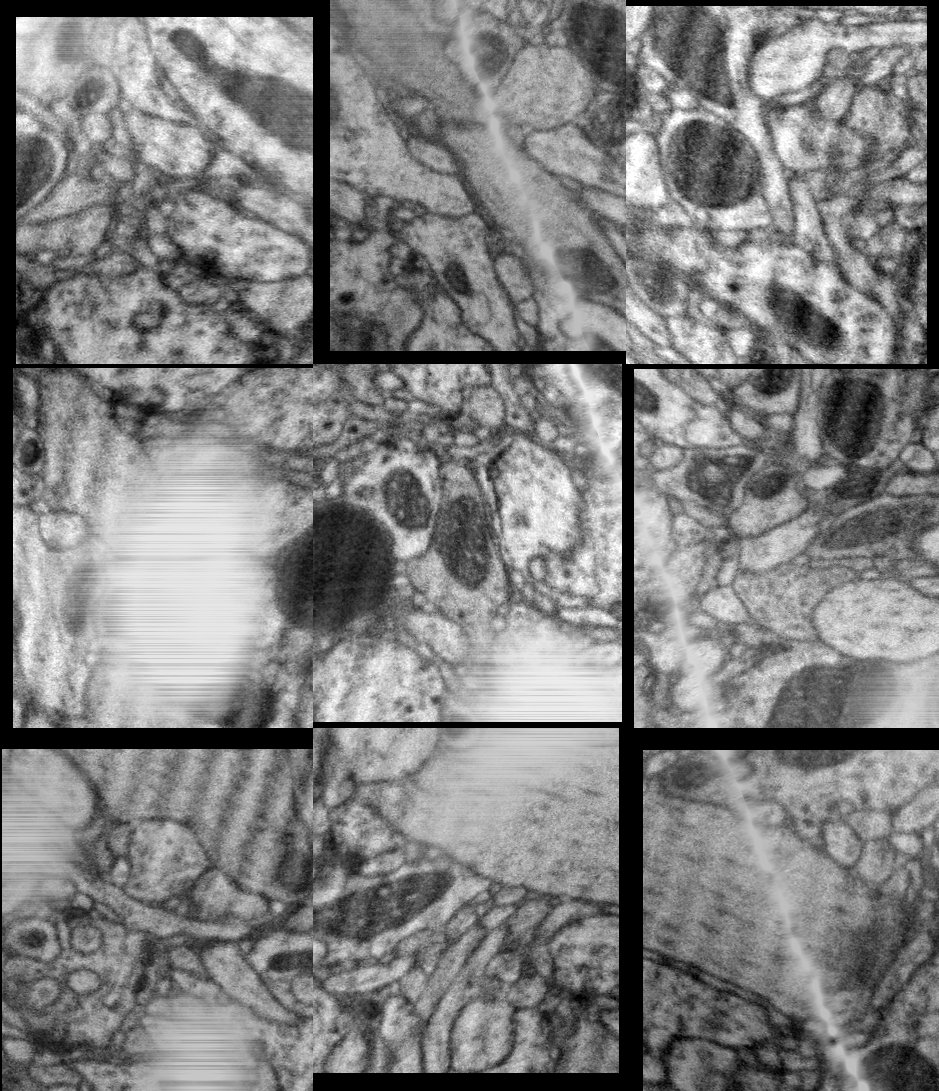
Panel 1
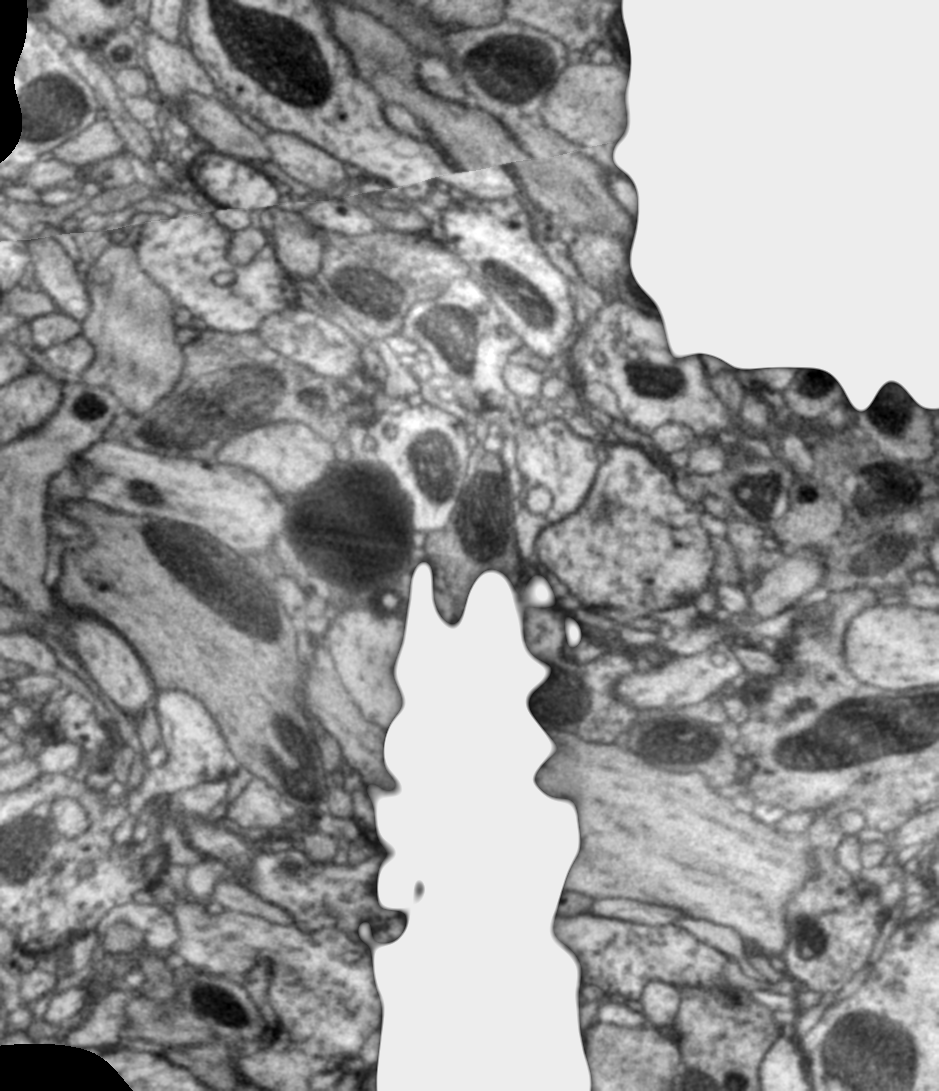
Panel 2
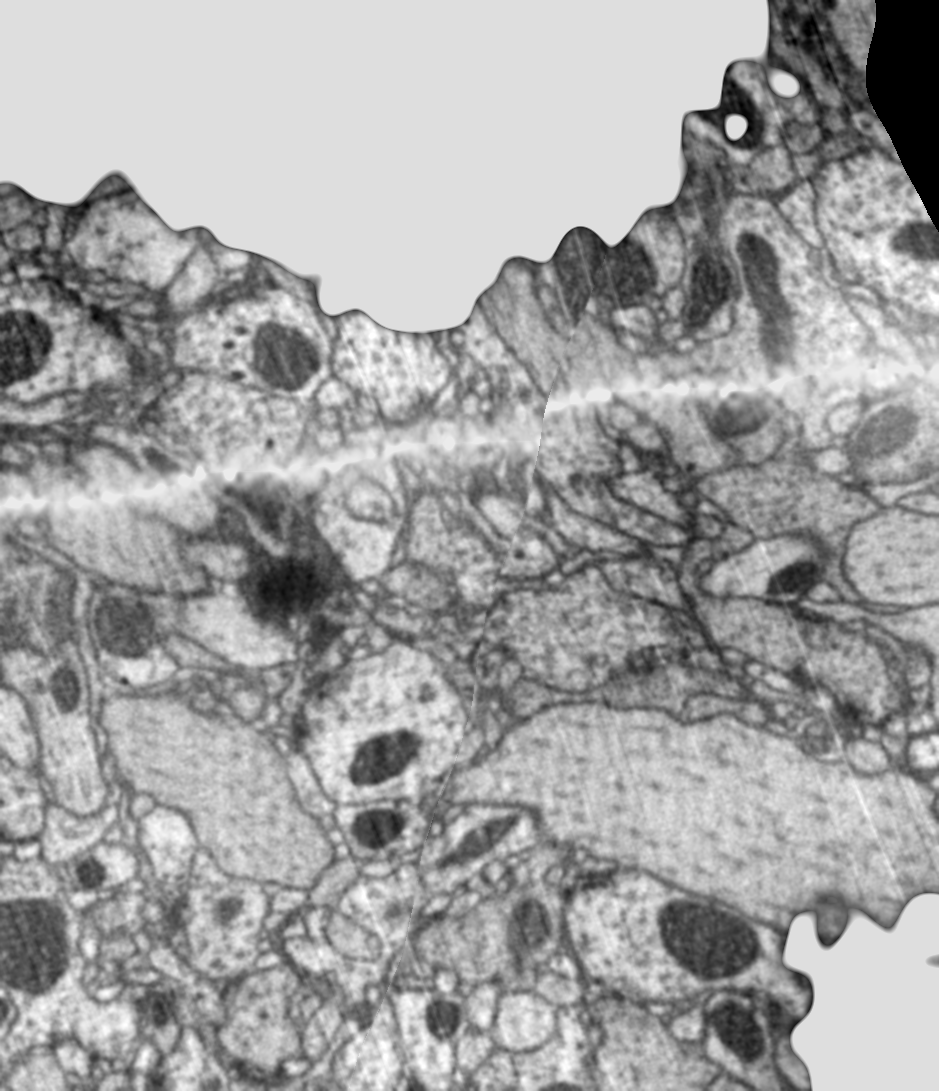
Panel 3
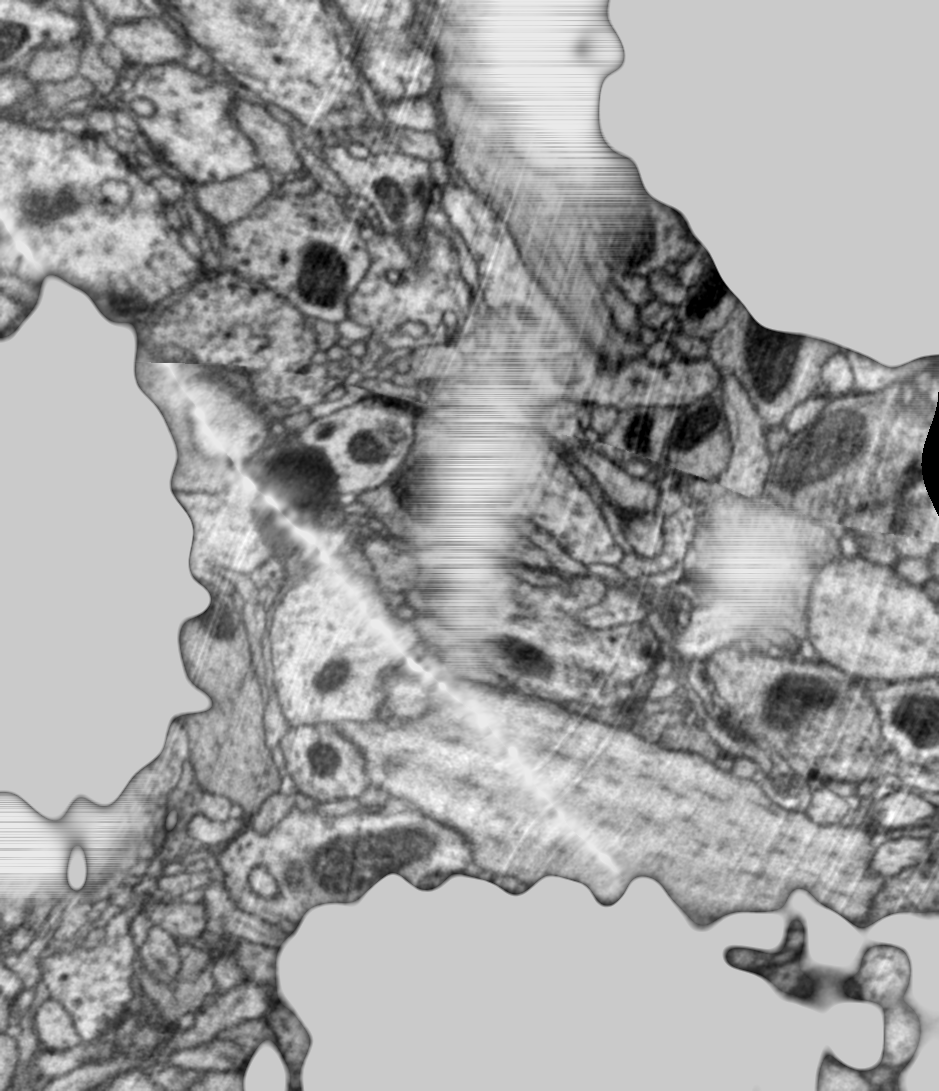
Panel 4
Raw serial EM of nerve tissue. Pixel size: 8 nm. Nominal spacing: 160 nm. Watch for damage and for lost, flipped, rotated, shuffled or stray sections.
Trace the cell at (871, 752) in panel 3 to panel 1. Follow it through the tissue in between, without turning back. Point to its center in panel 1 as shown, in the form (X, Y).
(879, 861)

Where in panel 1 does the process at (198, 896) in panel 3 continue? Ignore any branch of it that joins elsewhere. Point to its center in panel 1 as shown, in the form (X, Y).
(215, 896)

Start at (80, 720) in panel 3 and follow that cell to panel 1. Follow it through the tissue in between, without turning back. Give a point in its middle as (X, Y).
(52, 591)

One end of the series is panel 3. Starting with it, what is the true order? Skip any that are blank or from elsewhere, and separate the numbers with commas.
3, 4, 1, 2

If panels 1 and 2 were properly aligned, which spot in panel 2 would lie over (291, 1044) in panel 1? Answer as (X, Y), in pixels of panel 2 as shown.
(314, 959)

